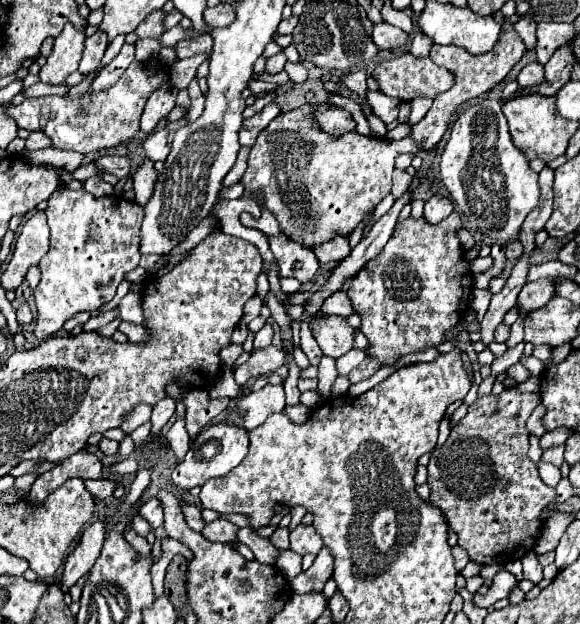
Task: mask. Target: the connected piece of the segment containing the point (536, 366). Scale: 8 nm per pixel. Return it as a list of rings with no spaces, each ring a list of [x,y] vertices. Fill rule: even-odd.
[[[532,355],[529,357],[522,356],[520,362],[526,366],[530,371],[532,371],[531,376],[536,377],[541,375],[543,371],[542,361],[534,358]]]

